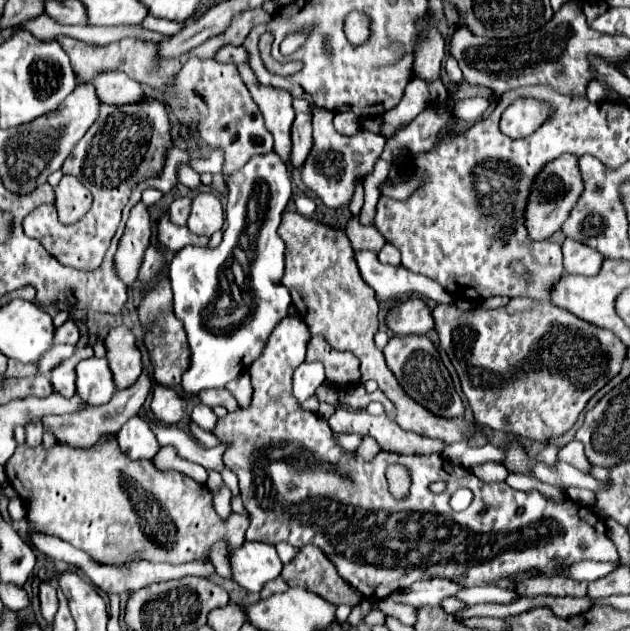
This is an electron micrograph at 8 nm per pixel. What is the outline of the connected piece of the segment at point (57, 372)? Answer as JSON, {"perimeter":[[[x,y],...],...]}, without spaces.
{"perimeter":[[[92,345],[80,347],[70,359],[66,359],[64,363],[60,363],[54,371],[52,371],[52,385],[54,391],[64,395],[64,397],[74,397],[76,395],[76,365],[88,357],[94,355]]]}

